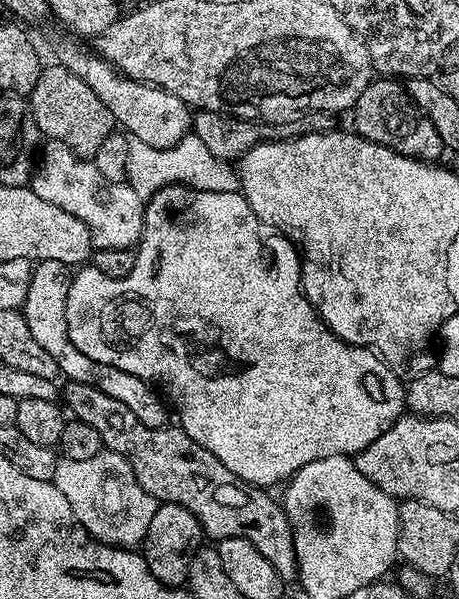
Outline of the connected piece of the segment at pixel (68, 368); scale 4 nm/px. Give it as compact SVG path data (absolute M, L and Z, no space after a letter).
M39 261L33 265L31 287L27 287L27 299L23 306L31 336L39 342L39 347L43 347L43 351L47 351L47 355L51 355L51 359L55 359L55 363L61 369L62 378L87 383L103 391L103 395L111 395L111 399L119 399L119 403L127 403L127 408L134 413L135 419L139 419L139 423L147 427L166 428L170 424L171 413L162 394L154 386L127 371L119 371L119 367L111 367L107 363L87 359L87 355L83 355L83 351L79 351L79 347L71 343L67 335L67 291L70 280L71 269L68 265L58 261Z

